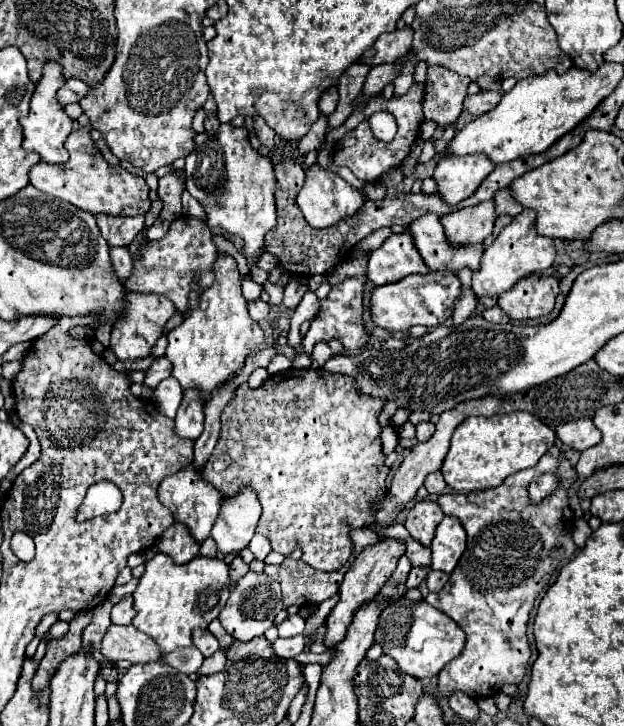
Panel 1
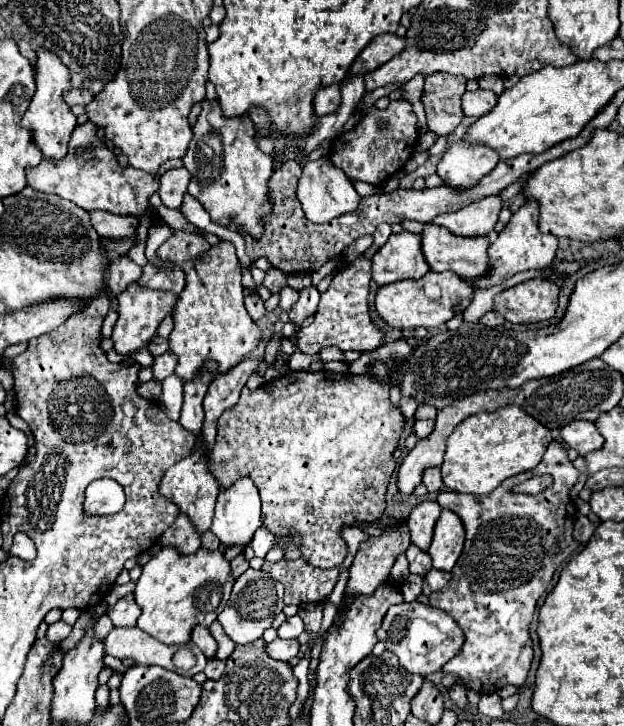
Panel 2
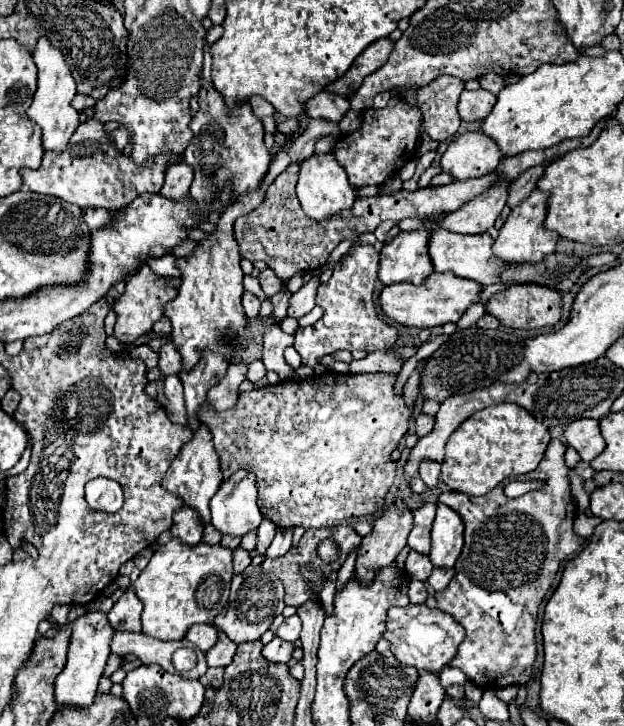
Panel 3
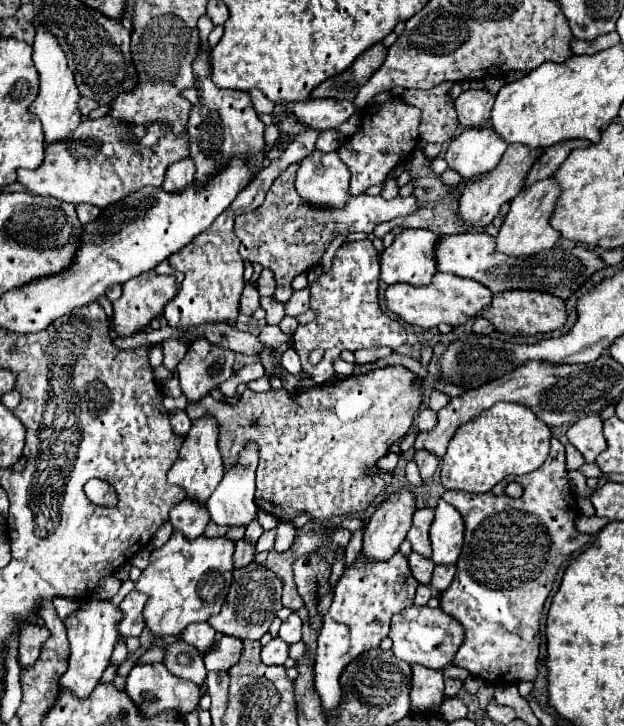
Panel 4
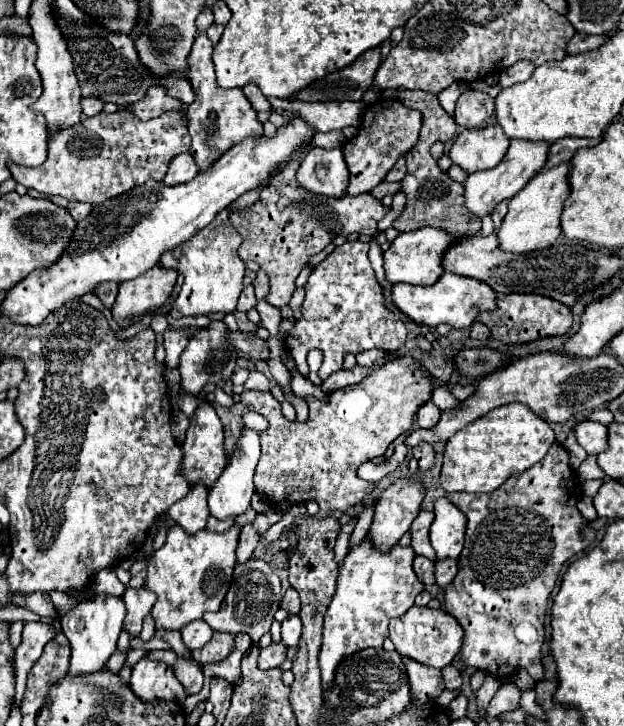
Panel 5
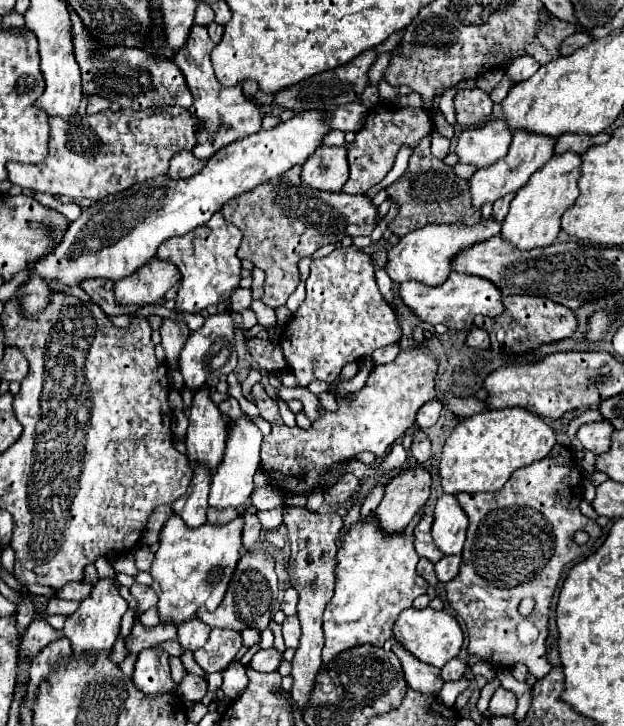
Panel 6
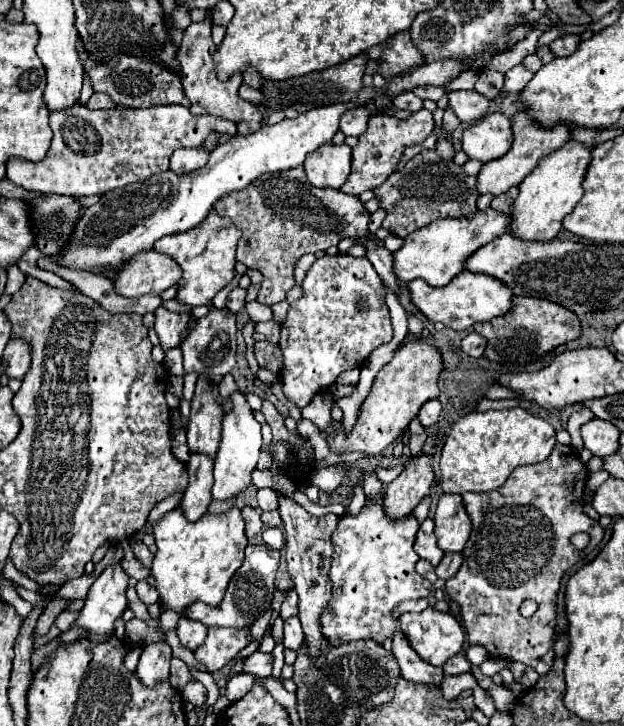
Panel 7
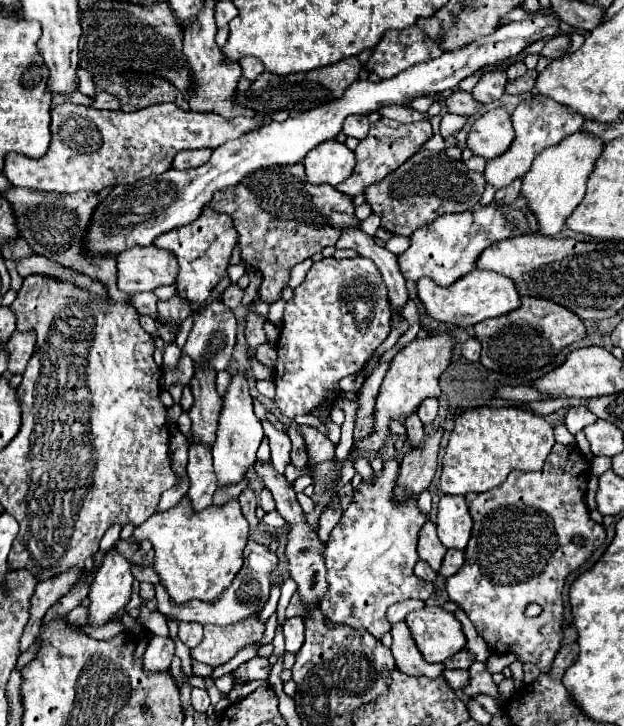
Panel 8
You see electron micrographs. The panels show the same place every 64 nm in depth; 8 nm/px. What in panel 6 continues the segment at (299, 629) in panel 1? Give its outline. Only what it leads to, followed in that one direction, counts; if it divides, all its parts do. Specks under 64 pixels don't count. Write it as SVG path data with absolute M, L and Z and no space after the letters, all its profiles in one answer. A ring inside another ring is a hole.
M288 616L282 624L282 634L284 634L284 642L290 648L296 648L300 642L300 620L298 616Z

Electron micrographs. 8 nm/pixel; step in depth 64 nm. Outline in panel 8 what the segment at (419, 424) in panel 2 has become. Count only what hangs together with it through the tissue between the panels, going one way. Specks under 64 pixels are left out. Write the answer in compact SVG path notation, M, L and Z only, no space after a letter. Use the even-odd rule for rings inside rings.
M426 398L420 408L418 408L418 418L422 420L422 424L432 424L434 418L438 416L438 400L436 398Z

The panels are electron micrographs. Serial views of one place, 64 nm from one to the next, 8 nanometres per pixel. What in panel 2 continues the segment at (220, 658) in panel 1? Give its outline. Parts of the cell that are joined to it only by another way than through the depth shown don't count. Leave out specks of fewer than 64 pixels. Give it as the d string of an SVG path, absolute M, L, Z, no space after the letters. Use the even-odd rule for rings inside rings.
M210 658L206 668L204 668L204 674L210 678L210 680L218 680L224 672L224 662L220 658Z

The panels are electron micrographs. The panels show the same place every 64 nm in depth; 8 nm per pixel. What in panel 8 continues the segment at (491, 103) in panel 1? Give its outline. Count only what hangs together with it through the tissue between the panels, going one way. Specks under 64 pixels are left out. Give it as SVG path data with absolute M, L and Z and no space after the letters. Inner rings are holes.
M454 90L452 96L448 96L446 106L448 106L448 112L460 114L460 116L478 116L480 112L484 112L484 104L474 100L474 96L464 90Z

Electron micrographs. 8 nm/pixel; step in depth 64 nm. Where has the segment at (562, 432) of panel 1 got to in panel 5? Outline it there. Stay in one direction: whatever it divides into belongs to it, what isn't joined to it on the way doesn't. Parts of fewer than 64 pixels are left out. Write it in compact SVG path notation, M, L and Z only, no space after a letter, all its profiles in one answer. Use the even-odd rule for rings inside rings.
M584 420L584 422L576 424L574 438L586 450L586 454L596 456L596 454L604 452L604 448L608 448L606 432L608 432L608 428L604 424L594 422L594 420Z

